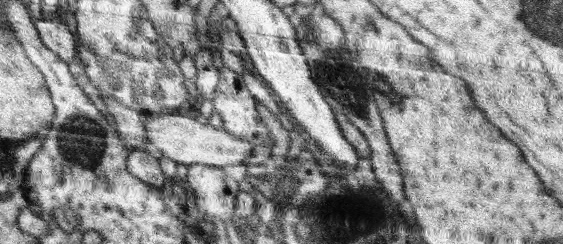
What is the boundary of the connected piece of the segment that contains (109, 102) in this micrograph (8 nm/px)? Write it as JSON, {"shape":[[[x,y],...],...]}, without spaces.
{"shape":[[[100,94],[100,98],[107,112],[116,120],[116,131],[120,134],[123,144],[130,145],[132,150],[138,150],[148,143],[146,132],[144,132],[143,117],[140,113],[122,105],[114,97]]]}

